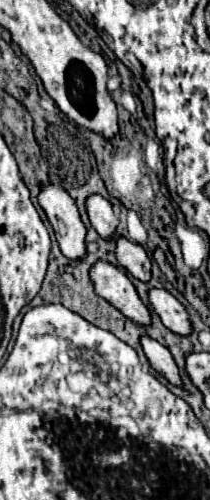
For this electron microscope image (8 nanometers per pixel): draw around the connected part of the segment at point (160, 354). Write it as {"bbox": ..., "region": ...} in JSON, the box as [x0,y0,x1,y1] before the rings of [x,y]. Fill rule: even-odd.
{"bbox":[141,335,183,387],"region":[[[147,335],[141,337],[141,345],[143,345],[143,351],[145,351],[151,367],[153,367],[159,375],[167,377],[167,381],[169,381],[171,385],[183,387],[181,375],[179,375],[179,367],[177,367],[177,363],[175,363],[171,351],[169,351],[165,345],[157,343],[155,339],[151,339],[151,337],[147,337]]]}

